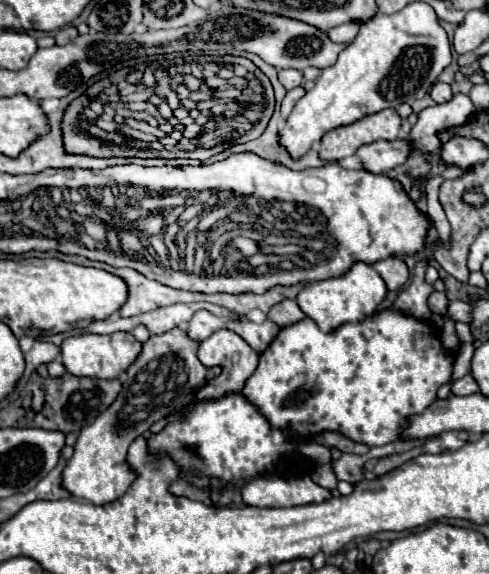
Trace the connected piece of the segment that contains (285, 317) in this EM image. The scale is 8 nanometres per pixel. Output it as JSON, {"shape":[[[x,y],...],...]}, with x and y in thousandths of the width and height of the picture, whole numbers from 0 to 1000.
{"shape":[[[575,524],[550,542],[550,556],[558,563],[566,563],[571,570],[599,566],[599,563],[616,559],[620,552],[624,552],[624,545],[611,538],[611,531],[603,524]]]}

